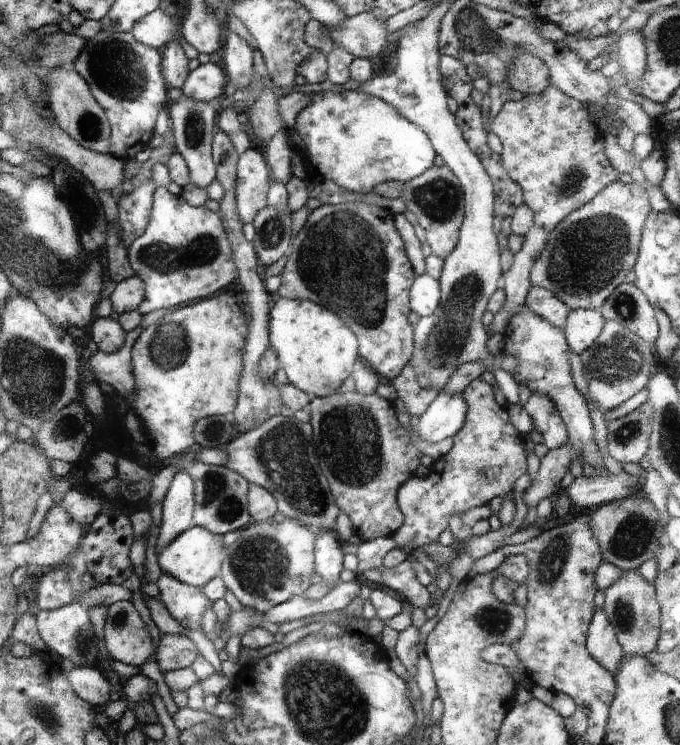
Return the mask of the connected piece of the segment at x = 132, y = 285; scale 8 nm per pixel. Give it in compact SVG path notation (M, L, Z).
M137 275L126 278L116 284L109 298L112 300L113 311L120 315L133 312L145 301L145 282Z

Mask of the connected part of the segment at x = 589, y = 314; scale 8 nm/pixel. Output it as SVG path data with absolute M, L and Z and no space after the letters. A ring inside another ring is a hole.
M598 308L571 310L564 330L572 353L584 353L599 338L606 324Z

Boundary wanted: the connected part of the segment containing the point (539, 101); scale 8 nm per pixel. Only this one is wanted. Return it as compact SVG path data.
M549 85L544 93L538 95L526 95L518 102L506 102L502 110L496 114L496 117L490 120L487 129L493 132L502 143L501 160L504 162L506 170L513 181L524 190L525 205L533 211L533 226L523 237L523 244L520 251L513 256L513 262L509 266L506 275L502 276L505 302L497 314L494 314L494 320L487 326L491 334L500 334L504 336L509 323L516 312L525 304L529 295L529 289L532 287L532 269L534 264L545 251L546 246L551 241L552 234L556 226L567 218L573 211L584 204L590 203L597 195L605 190L618 174L604 156L604 136L598 134L596 126L588 120L588 110L575 100L562 93L560 89Z

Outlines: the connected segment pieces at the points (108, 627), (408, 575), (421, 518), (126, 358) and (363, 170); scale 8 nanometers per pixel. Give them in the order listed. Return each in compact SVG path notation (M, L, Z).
M127 599L108 607L103 641L114 661L141 668L154 654L154 648L139 611L132 604Z
M407 560L399 563L396 567L383 565L379 568L370 568L361 577L400 592L406 598L406 604L410 604L416 609L424 609L426 612L432 613L438 606L439 600L430 604L430 598L433 596L417 580L415 571Z
M480 378L470 382L463 391L468 416L464 427L452 438L454 446L446 456L450 474L414 477L398 490L397 504L404 518L394 537L398 548L411 546L415 550L437 543L440 534L449 528L452 516L461 516L475 507L488 505L493 498L503 498L510 492L514 480L527 474L520 434L510 424L506 408L496 403L494 391L493 386Z
M140 324L134 330L125 334L122 348L114 353L98 351L92 357L93 374L97 383L105 382L114 387L115 392L122 397L130 397L135 390L132 375L131 349L139 335L144 331Z
M358 90L314 94L313 102L311 101L307 108L299 112L292 129L304 140L305 159L307 163L318 169L321 179L333 180L338 186L355 193L370 193L382 182L393 180L408 183L410 180L417 179L434 166L434 159L437 156L424 130L402 117L385 101Z

